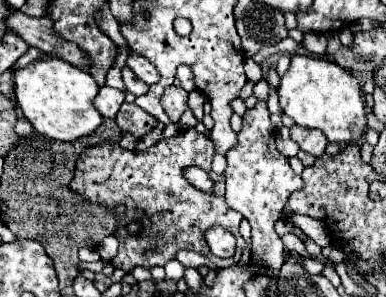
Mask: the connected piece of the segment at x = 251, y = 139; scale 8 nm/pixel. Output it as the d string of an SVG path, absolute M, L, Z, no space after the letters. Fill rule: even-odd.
M257 100L255 108L247 110L243 114L243 128L237 132L237 146L229 150L227 156L227 168L223 172L225 176L225 202L243 214L243 218L251 224L251 256L257 254L261 262L269 262L269 270L273 274L279 274L285 258L283 258L283 242L277 236L273 224L279 220L279 214L285 206L285 200L303 188L301 176L297 176L289 160L277 152L275 148L275 128L269 120L269 110L265 100ZM241 188L243 188L243 202L241 202ZM251 216L255 222L251 222Z

